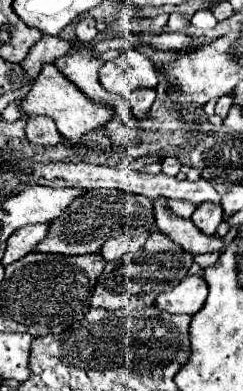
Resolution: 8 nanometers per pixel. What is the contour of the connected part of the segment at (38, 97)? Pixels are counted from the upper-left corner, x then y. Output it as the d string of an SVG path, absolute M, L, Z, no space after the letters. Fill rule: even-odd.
M49 64L49 66L43 66L41 74L37 76L37 80L33 82L31 90L27 92L27 96L21 100L19 104L19 110L25 114L25 116L47 116L51 118L55 124L57 124L57 130L63 138L71 140L71 142L77 142L81 136L85 136L87 132L95 130L95 128L101 128L107 120L111 120L113 116L113 110L107 108L107 106L101 106L101 104L95 104L91 100L87 100L83 96L83 92L67 82L67 78L61 78L59 70Z

